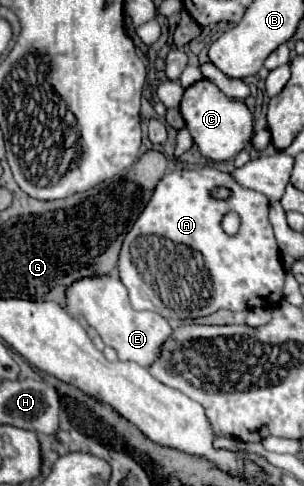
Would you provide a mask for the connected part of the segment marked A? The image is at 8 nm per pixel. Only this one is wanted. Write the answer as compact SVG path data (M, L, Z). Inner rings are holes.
M213 167L167 173L155 187L151 201L147 203L139 219L133 223L121 247L119 277L129 289L133 307L161 313L165 319L197 319L211 315L219 309L245 311L261 305L277 305L283 297L285 269L267 215L267 197L253 189L241 187L229 173L217 171ZM217 185L227 185L233 191L233 197L229 201L217 201L209 197L209 191ZM229 211L241 217L239 233L233 237L227 237L221 227L221 221Z

